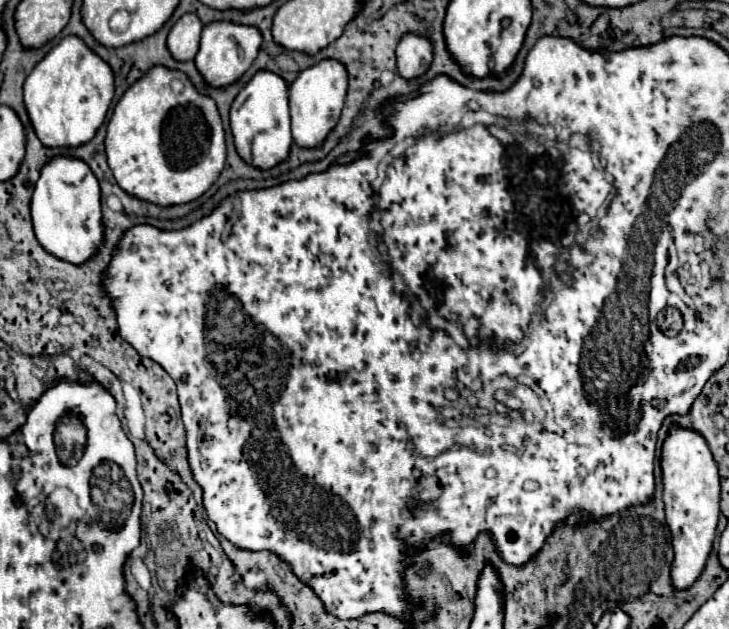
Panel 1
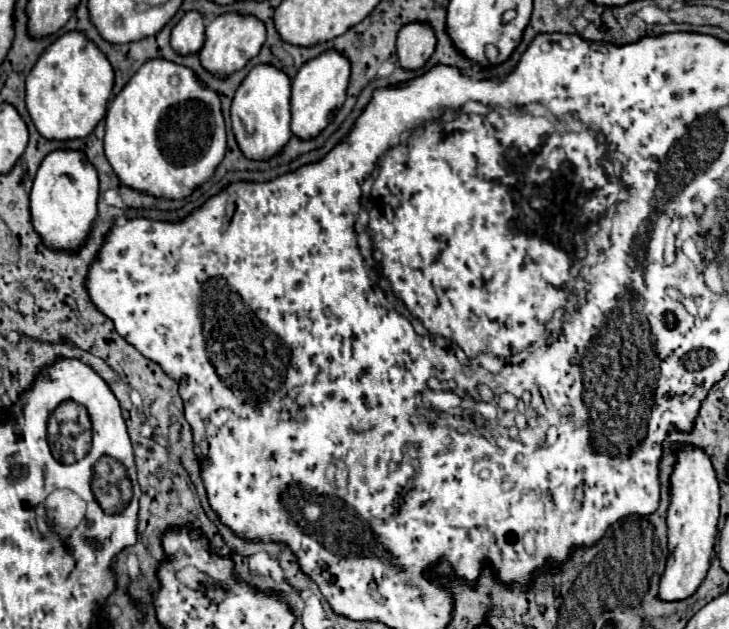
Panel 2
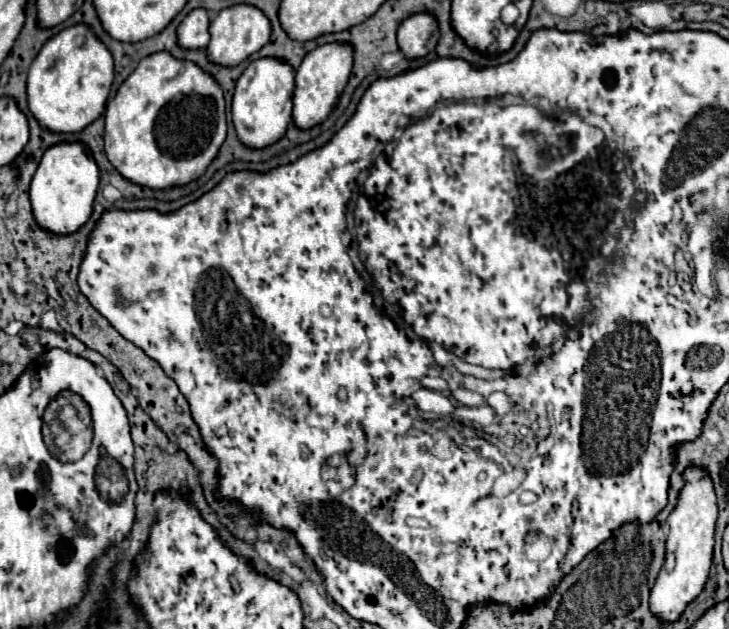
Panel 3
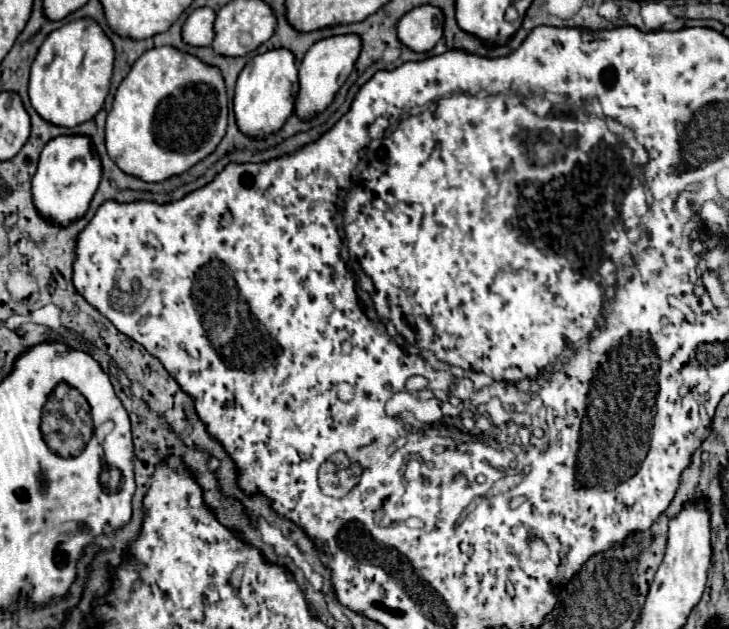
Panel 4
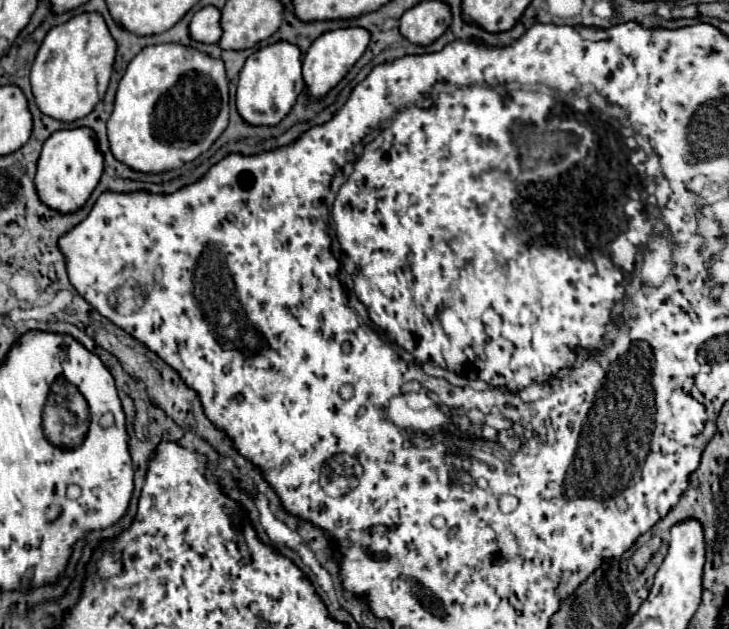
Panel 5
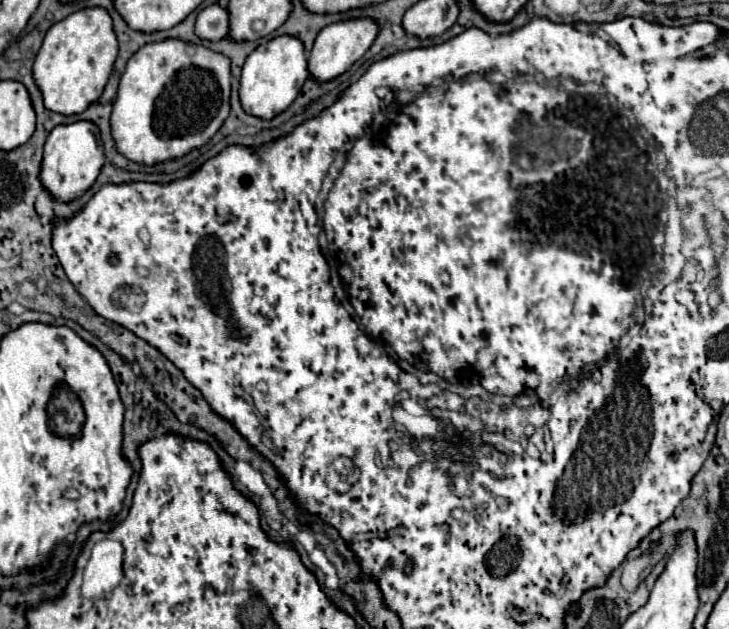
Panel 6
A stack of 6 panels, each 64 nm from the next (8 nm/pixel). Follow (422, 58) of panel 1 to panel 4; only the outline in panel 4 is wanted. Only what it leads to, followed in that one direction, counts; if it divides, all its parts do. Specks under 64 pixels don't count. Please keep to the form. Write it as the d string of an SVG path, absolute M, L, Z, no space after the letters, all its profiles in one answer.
M418 6L398 22L398 38L414 52L428 52L442 38L444 16L434 6Z

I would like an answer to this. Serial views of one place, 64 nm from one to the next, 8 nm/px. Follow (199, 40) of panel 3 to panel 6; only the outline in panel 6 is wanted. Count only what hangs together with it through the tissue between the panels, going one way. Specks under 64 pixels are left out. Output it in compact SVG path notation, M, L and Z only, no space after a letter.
M206 6L204 10L200 10L196 24L194 24L196 36L202 40L210 40L210 42L218 42L226 38L228 30L230 30L228 12L220 6Z

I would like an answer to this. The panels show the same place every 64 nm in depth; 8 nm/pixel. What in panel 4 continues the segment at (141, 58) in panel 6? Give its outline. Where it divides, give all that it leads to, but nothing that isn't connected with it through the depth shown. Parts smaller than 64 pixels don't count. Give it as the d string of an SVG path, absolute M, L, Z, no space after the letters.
M162 46L144 52L118 86L106 118L106 150L122 172L152 184L164 182L210 156L226 134L226 120L228 100L220 70L216 66L204 66L196 56L172 50L172 46Z

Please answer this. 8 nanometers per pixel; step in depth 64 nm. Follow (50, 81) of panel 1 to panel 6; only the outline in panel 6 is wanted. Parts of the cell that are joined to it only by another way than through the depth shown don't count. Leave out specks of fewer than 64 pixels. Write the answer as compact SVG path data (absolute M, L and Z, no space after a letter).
M84 8L54 24L46 32L32 66L34 82L42 92L44 106L62 116L82 114L102 96L116 54L118 40L112 30L112 18L104 8Z

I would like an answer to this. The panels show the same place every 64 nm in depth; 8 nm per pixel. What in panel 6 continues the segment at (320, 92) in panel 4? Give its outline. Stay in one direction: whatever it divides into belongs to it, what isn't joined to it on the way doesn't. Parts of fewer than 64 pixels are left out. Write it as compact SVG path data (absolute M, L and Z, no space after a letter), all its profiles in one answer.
M348 20L348 22L336 22L332 26L326 26L318 34L318 38L310 50L310 56L308 56L310 78L314 78L316 82L330 82L336 76L340 76L356 60L360 60L364 56L364 52L372 46L376 34L378 34L376 22L368 22L368 20Z

